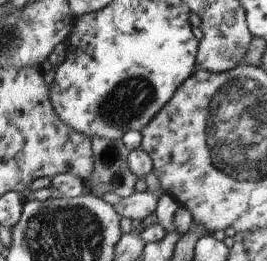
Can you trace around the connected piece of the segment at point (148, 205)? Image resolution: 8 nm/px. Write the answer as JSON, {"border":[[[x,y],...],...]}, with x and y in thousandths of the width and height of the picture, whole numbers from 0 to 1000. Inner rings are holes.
{"border":[[[528,716],[479,755],[442,755],[404,732],[378,759],[401,770],[453,835],[517,839],[524,851],[562,816],[577,816],[592,770],[581,739],[551,736]]]}

